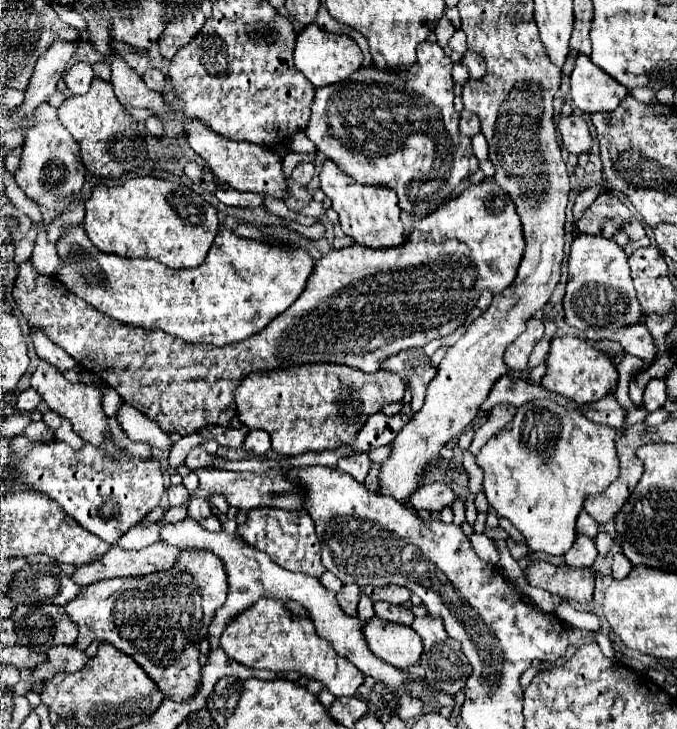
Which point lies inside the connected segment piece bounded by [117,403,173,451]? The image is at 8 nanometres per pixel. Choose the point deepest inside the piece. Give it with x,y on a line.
138,427

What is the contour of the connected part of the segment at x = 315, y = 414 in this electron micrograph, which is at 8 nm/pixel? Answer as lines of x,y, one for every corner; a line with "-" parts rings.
305,365
299,369
289,369
283,373
259,373
245,377
235,389
237,417
249,429
263,429
271,437
273,451
285,457
295,457
307,451
327,451
341,445
351,445
357,431
365,425
367,417
381,411
387,403
397,403
403,399
405,385
401,377
391,377
389,371
359,373
357,369
345,365

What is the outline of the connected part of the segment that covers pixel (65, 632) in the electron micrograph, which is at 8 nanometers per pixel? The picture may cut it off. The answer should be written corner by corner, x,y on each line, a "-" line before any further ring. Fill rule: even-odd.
15,605
11,615
15,623
17,643
37,653
47,653
57,645
73,645
77,637
75,625
59,605

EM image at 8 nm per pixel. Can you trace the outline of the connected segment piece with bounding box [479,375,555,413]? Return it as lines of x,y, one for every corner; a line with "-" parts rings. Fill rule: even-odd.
503,375
499,381
495,381
489,397
483,401
483,405
479,407
481,413
491,411
495,405
507,401
513,405
523,405
527,401
533,401
535,397
549,397
551,401
555,399
555,395
547,389
543,389
541,385
531,385
525,379
513,379
511,375

